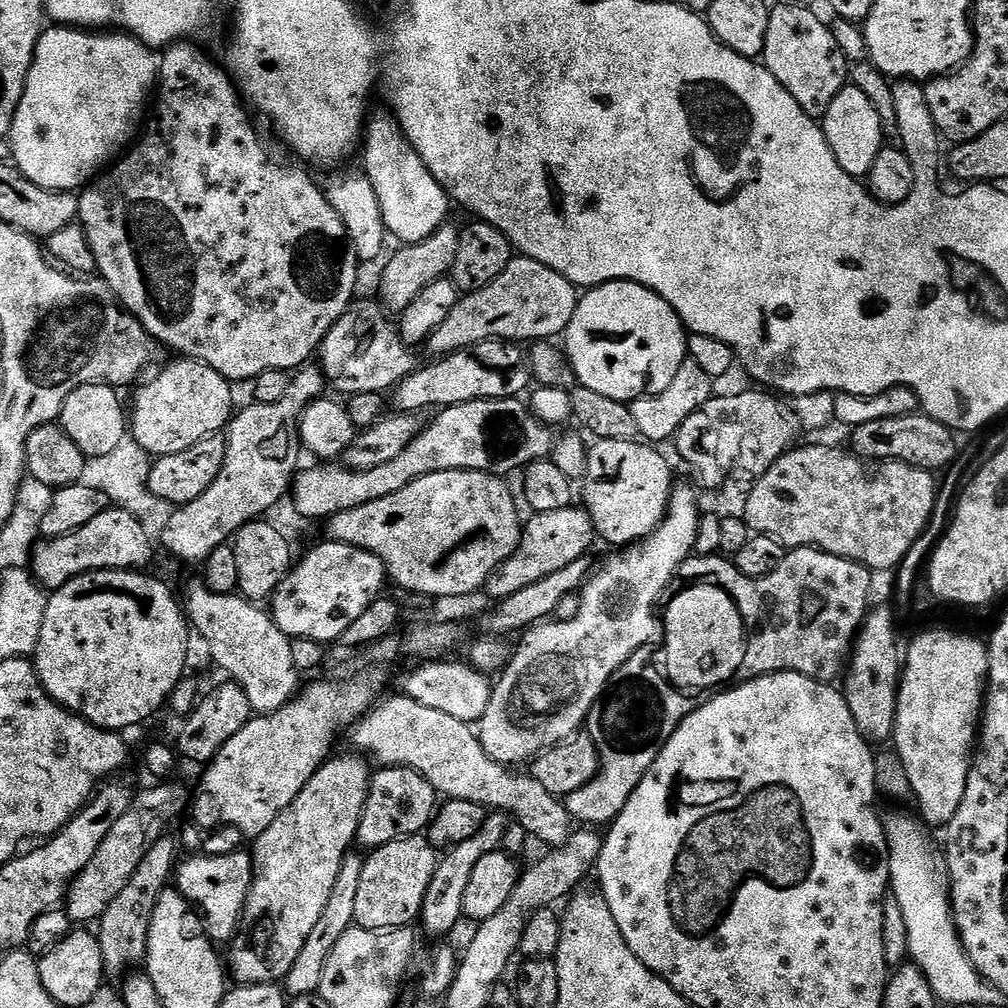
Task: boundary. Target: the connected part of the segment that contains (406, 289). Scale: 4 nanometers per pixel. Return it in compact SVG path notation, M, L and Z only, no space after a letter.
M443 226L430 234L421 244L397 247L397 252L388 261L383 261L385 264L384 273L380 276L379 303L392 314L406 310L406 306L410 306L410 302L414 302L414 298L418 298L418 294L422 294L422 290L430 286L430 282L445 279L451 273L459 241L460 233L455 227L452 229Z

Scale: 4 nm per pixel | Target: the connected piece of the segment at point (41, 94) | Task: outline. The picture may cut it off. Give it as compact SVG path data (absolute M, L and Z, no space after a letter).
M71 26L45 27L40 34L40 41L36 43L36 53L24 83L24 93L12 119L11 159L15 167L27 180L51 192L83 189L97 173L107 169L133 143L146 116L144 103L147 100L149 103L150 93L157 84L157 53L136 37L120 30L95 32Z

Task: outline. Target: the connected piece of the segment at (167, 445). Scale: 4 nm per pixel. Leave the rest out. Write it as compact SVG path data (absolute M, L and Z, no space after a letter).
M176 358L173 361L173 364L165 363L149 384L141 383L135 389L132 404L130 400L131 439L152 458L190 450L194 442L223 433L234 415L231 383L226 377L197 360Z

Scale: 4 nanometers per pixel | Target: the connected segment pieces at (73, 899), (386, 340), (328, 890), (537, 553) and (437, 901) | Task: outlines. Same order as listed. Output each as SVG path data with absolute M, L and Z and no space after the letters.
M160 782L157 788L148 788L145 792L136 792L132 797L132 805L114 822L110 834L98 846L98 854L90 858L90 862L77 874L76 879L66 889L66 911L68 917L77 925L84 926L87 920L99 921L100 916L122 894L126 882L130 882L134 870L138 870L138 862L142 862L144 851L152 845L152 841L169 831L168 823L175 816L185 815L190 804L190 792L180 784Z
M353 299L342 314L342 318L338 318L336 325L328 331L318 349L318 367L324 373L325 381L331 387L333 384L338 391L345 392L344 396L348 398L360 394L384 394L387 388L388 391L395 389L400 381L416 372L422 364L421 360L408 353L411 352L409 345L401 339L397 325L387 320L389 317L385 309L375 299L372 299L373 301L360 299Z
M337 755L325 762L290 802L290 806L286 806L284 812L280 812L274 822L270 822L270 826L261 836L255 837L256 849L251 849L250 852L252 888L244 903L244 913L240 915L236 934L230 941L232 953L226 956L231 979L233 976L237 985L275 984L283 981L290 966L294 964L294 958L298 958L298 950L302 950L302 942L306 942L310 930L314 930L318 914L322 914L326 902L329 901L340 864L353 847L360 814L368 797L369 761L359 755L351 755Z
M573 506L562 510L550 510L531 517L533 520L523 525L520 544L516 553L502 566L490 574L486 592L493 596L493 601L505 600L510 594L518 594L518 590L526 586L534 586L534 582L542 582L550 574L562 570L562 566L570 566L570 562L578 562L589 554L588 547L597 543L596 527L583 507Z
M492 810L487 813L485 821L482 822L481 829L478 830L472 838L466 839L460 844L453 844L439 857L434 874L430 878L430 886L426 886L426 896L422 902L422 908L418 917L419 923L424 923L424 928L432 936L444 936L459 920L462 920L462 898L466 890L466 882L472 867L478 862L478 858L482 858L486 854L497 851L501 847L504 835L510 827L510 817L507 812Z

